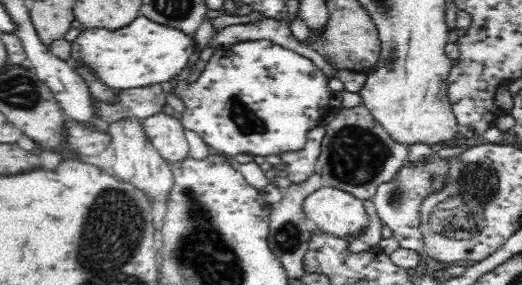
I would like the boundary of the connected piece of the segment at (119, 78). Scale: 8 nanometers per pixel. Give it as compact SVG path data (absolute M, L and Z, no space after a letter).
M140 16L118 31L92 28L80 32L72 44L71 62L77 61L89 67L97 75L97 81L104 82L106 86L123 90L171 81L182 69L186 69L194 51L194 35L186 35L181 29Z

